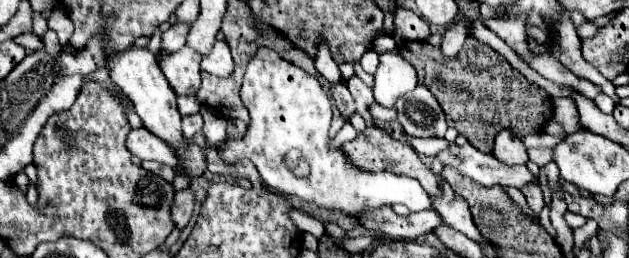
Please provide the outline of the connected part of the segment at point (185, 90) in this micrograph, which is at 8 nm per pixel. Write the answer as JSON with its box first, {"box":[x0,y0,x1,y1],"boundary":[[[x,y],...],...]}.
{"box":[160,47,200,95],"boundary":[[[190,47],[164,55],[160,69],[176,95],[196,95],[200,89],[200,55]]]}

